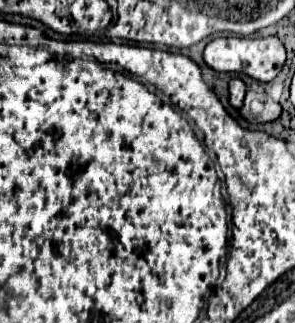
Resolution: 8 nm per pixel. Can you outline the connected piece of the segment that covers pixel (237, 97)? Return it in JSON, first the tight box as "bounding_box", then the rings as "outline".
{"bounding_box":[230,77,246,109],"outline":[[[236,77],[236,79],[230,79],[230,105],[234,109],[240,109],[242,107],[242,101],[244,101],[244,95],[246,95],[246,85]]]}

